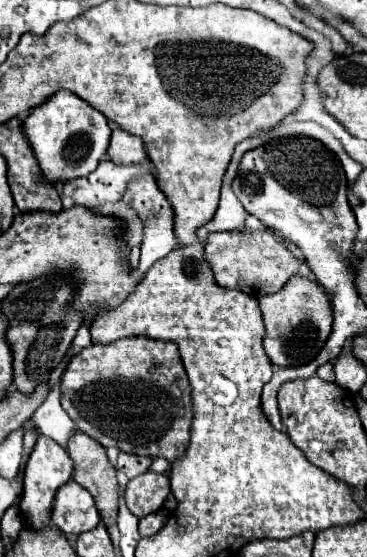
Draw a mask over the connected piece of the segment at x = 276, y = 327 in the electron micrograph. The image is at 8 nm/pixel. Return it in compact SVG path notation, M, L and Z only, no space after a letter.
M294 275L278 293L264 295L258 299L264 317L264 351L272 365L278 367L298 367L314 359L322 351L330 331L332 331L332 311L330 297L316 281Z

